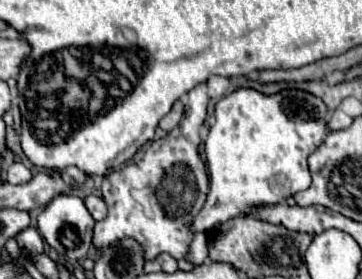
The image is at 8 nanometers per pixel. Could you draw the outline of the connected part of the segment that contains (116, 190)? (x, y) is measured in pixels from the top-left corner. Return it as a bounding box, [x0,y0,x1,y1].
[93,83,209,259]

